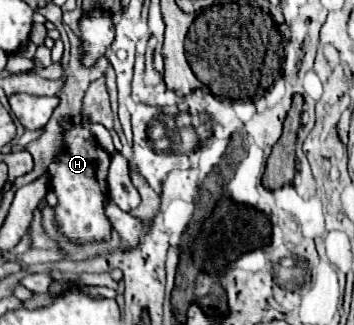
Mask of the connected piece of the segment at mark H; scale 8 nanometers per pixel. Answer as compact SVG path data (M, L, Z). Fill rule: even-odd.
M87 116L65 118L61 124L61 146L55 152L47 172L49 172L49 186L57 196L55 210L55 224L59 232L75 244L87 242L109 242L111 240L111 222L105 214L105 206L109 200L109 184L107 172L111 166L111 156L95 142L89 126L91 120Z

